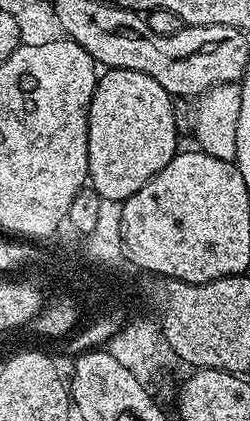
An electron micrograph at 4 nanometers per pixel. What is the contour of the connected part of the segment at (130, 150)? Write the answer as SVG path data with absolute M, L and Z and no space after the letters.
M107 69L99 77L86 123L88 182L100 197L128 201L179 153L173 102L171 94L144 72Z

